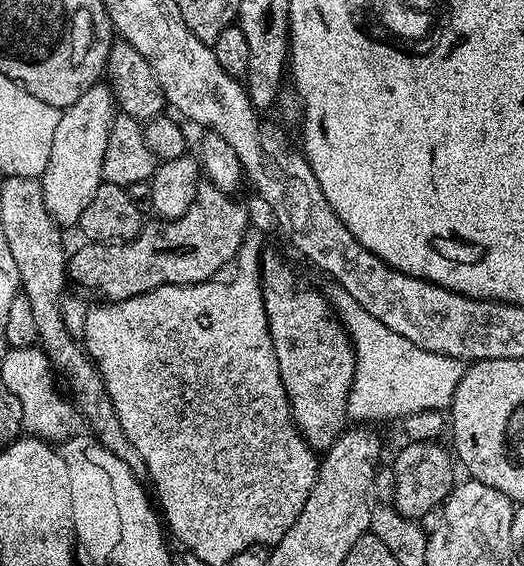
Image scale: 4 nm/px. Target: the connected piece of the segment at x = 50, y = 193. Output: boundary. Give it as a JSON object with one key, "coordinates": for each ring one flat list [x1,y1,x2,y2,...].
{"coordinates":[[106,83,92,86,74,105,63,108,54,131,50,160,40,178,46,209,57,226,79,224,82,213,103,183,104,153,115,116,115,96]]}

